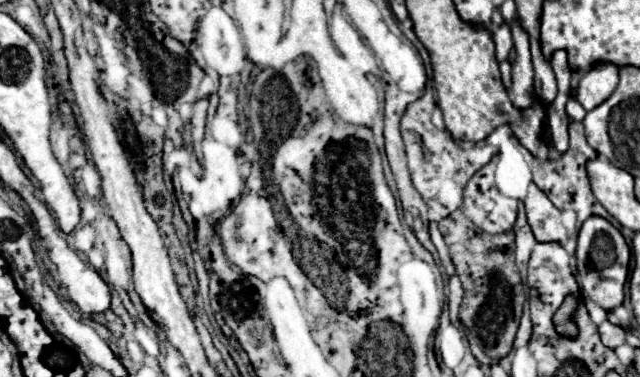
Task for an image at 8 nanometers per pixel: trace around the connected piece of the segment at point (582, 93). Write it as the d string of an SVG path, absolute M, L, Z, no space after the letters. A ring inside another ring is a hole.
M611 62L593 64L589 70L583 72L583 78L577 88L577 98L581 106L585 110L597 108L617 88L617 82L619 82L619 66Z

